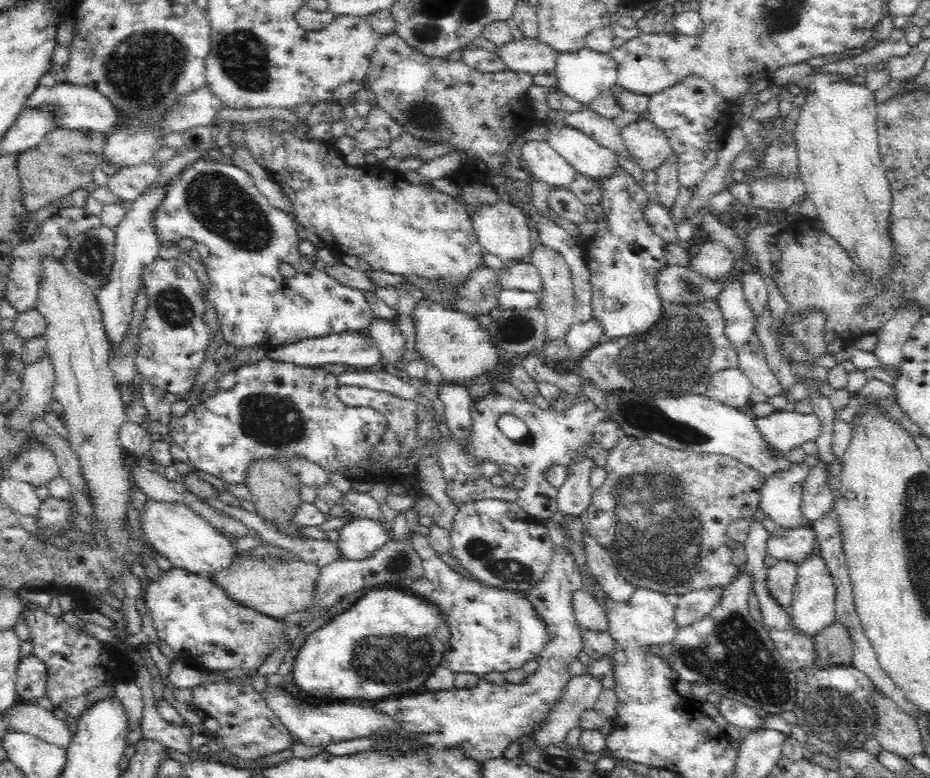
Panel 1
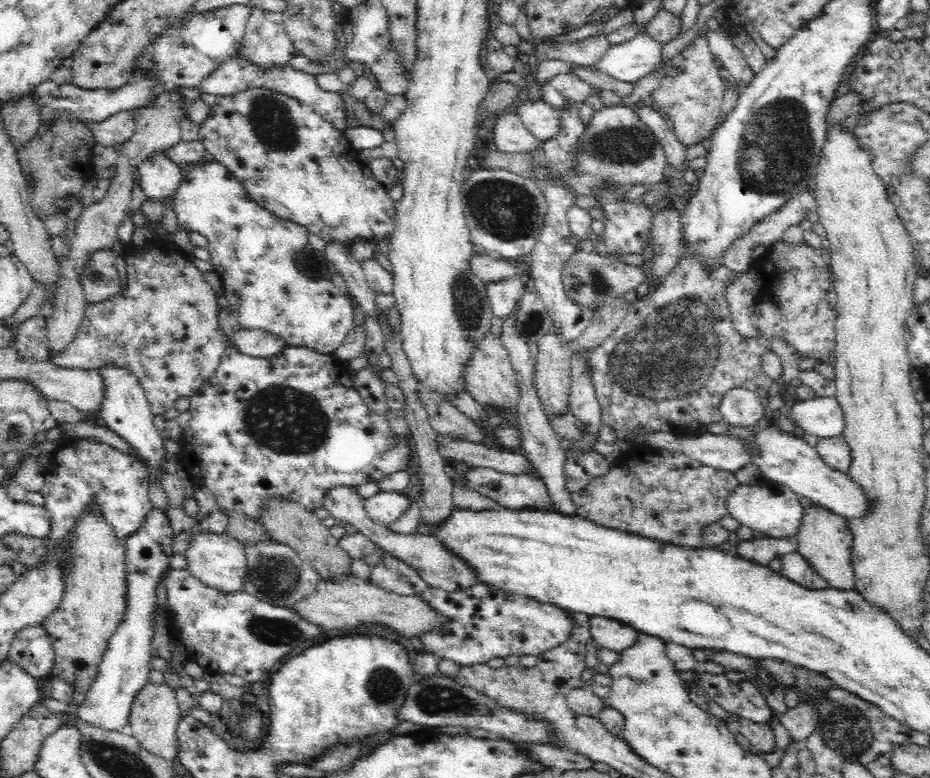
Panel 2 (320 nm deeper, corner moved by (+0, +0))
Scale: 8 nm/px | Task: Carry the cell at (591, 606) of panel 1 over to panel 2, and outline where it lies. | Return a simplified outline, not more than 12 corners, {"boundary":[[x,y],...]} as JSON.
{"boundary":[[590,617],[590,633],[602,649],[620,652],[639,632],[622,622]]}

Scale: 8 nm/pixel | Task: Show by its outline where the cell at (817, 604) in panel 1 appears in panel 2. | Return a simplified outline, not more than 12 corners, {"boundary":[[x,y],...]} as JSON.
{"boundary":[[804,508],[797,553],[826,589],[852,591],[845,518]]}

